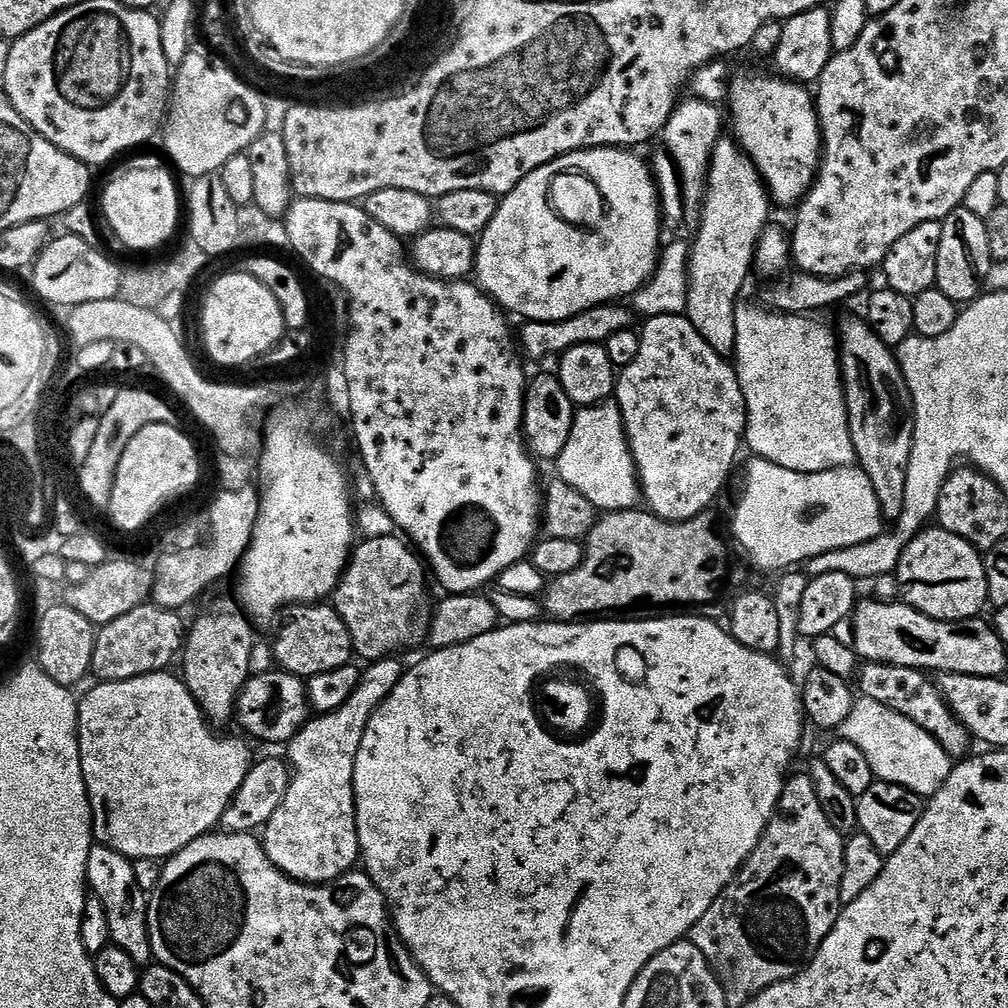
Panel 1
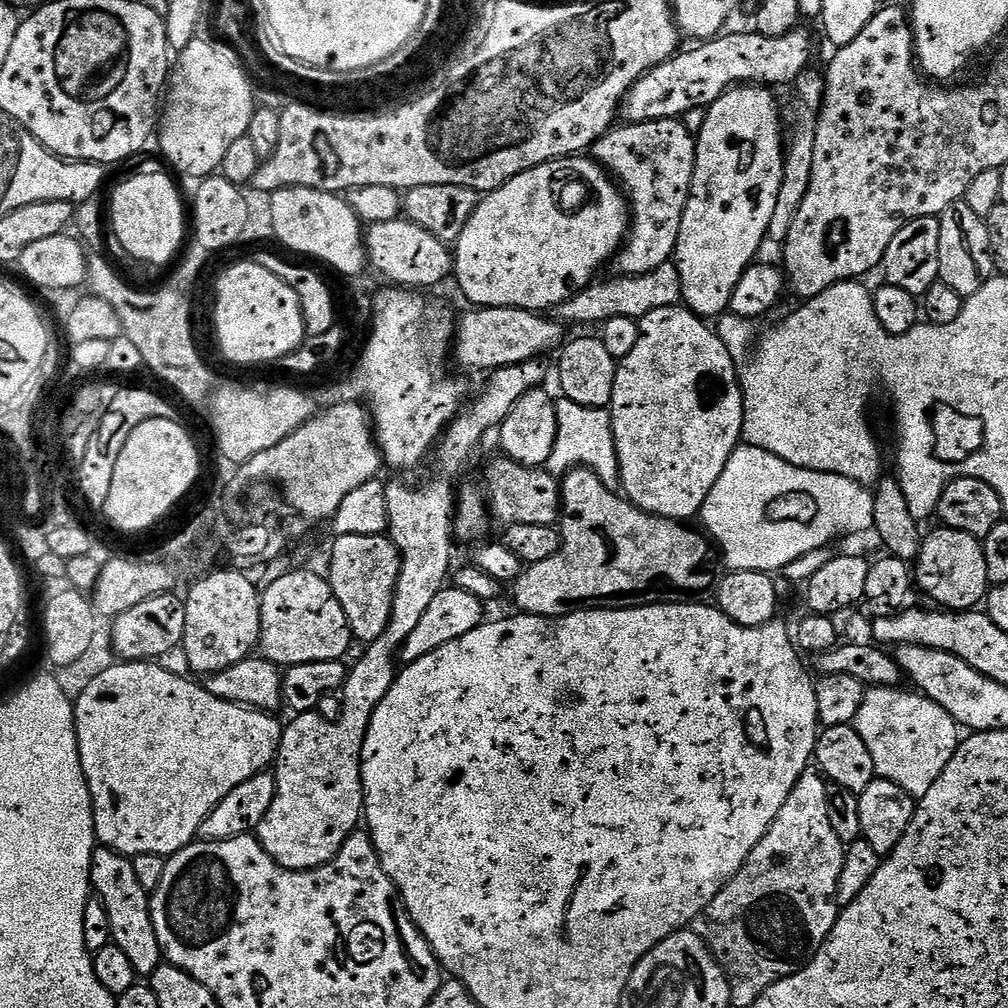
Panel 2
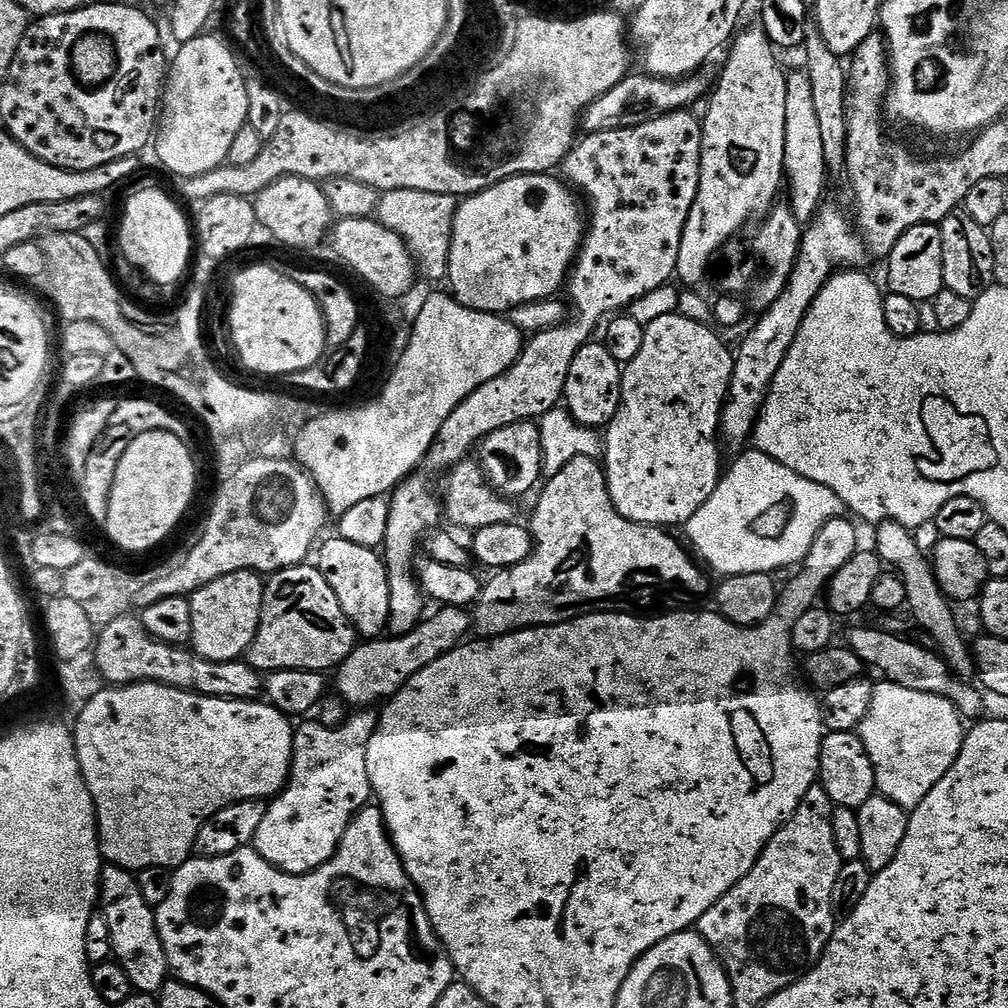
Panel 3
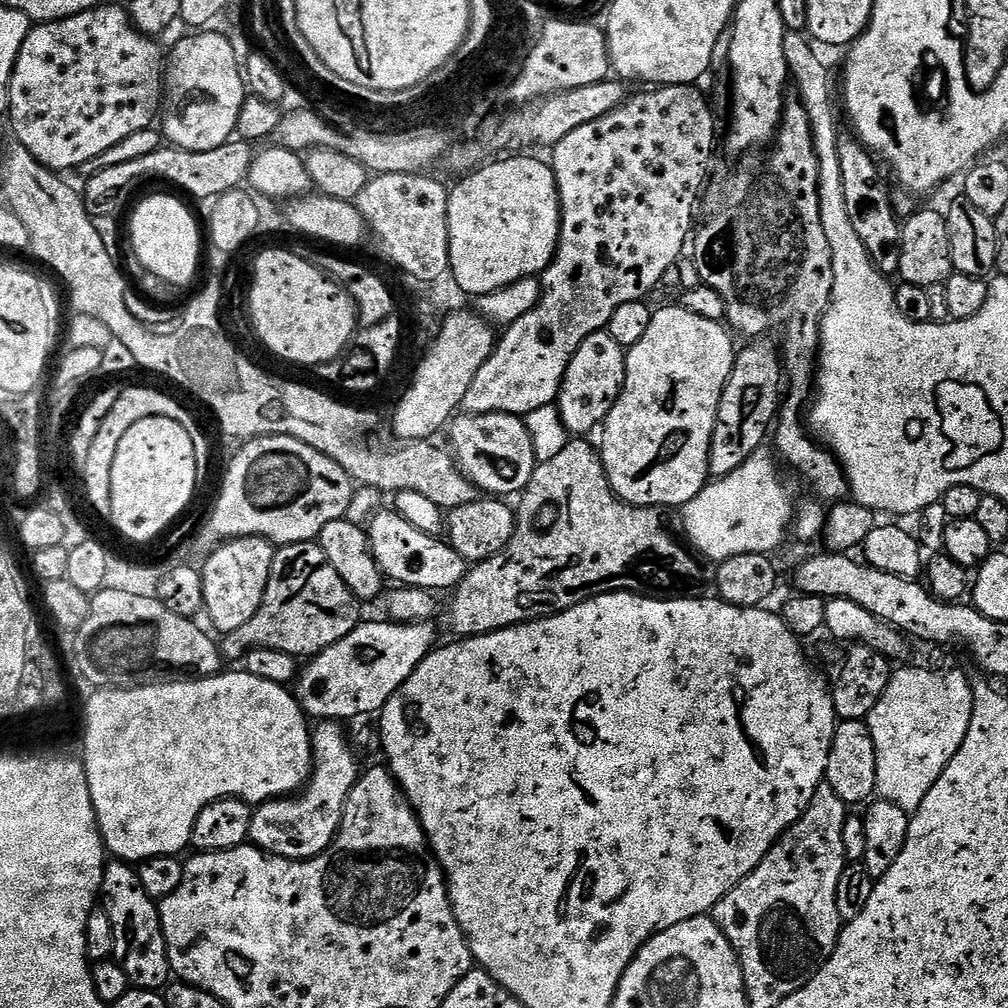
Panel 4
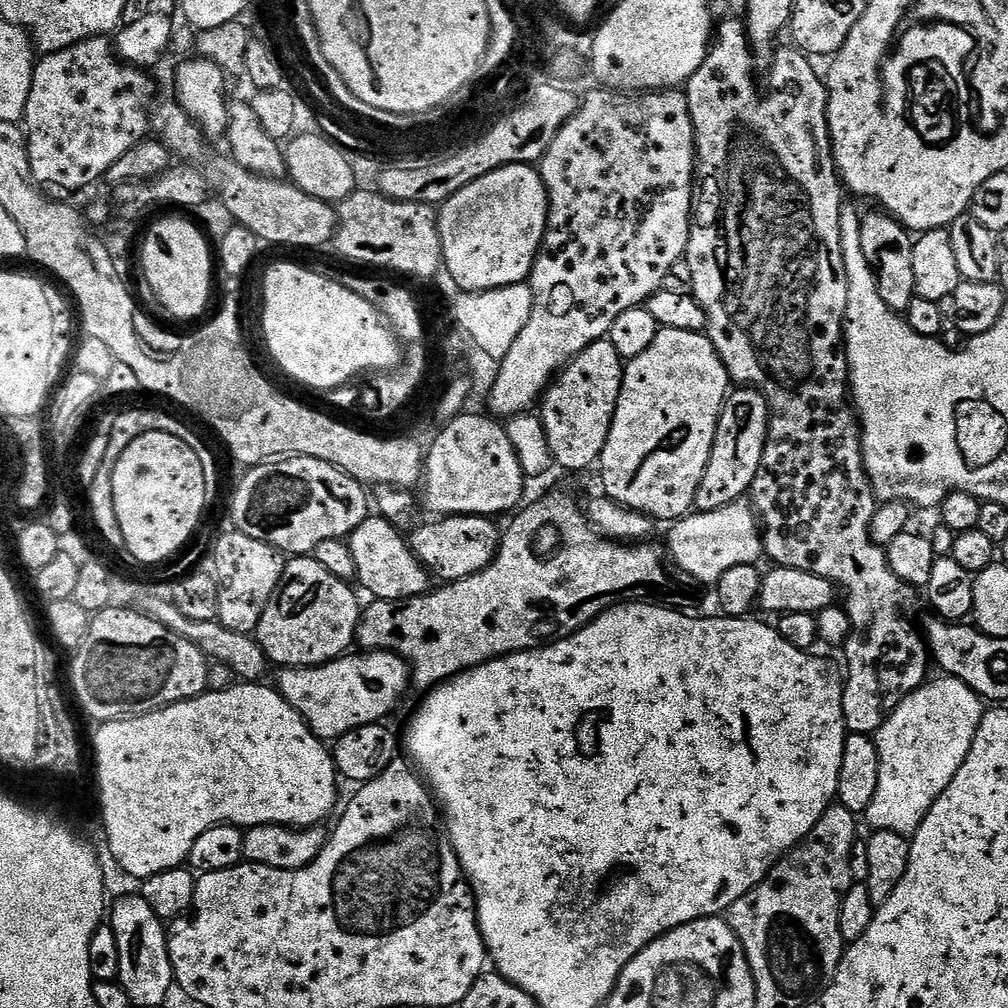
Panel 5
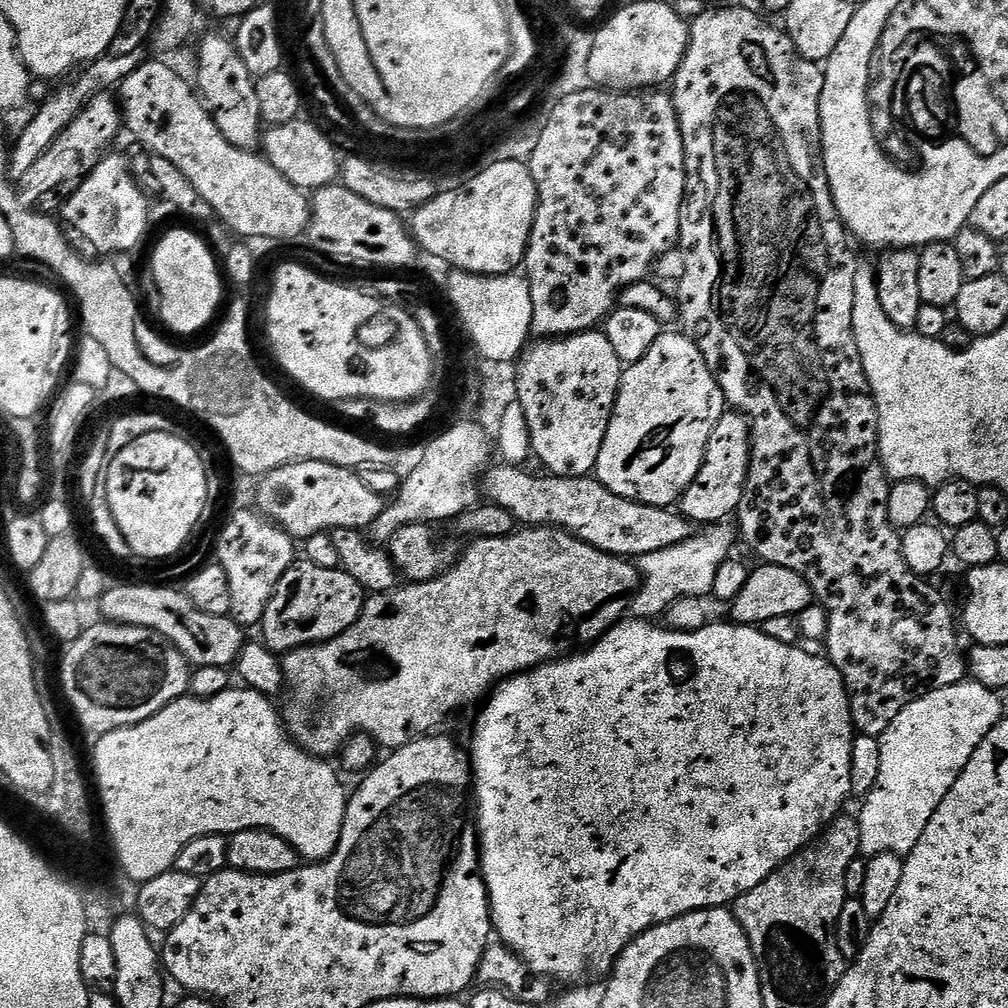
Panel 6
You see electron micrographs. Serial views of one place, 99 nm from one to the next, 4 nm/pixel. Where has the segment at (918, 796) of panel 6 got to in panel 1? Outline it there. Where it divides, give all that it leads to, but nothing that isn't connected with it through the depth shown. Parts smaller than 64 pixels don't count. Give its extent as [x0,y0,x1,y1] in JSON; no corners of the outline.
[838,696,954,798]

